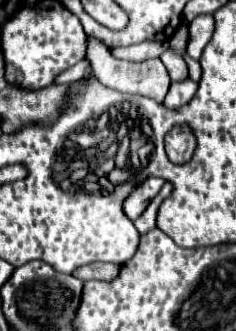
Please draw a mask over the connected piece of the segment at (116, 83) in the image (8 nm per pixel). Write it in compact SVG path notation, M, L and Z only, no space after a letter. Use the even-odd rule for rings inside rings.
M90 36L90 40L88 40L88 58L92 62L92 74L106 88L112 88L112 90L124 92L124 94L138 94L138 96L154 98L156 102L162 102L168 92L168 72L166 72L166 66L160 62L160 58L152 58L152 60L144 60L144 62L116 60L104 48L102 40L98 40L94 36Z

